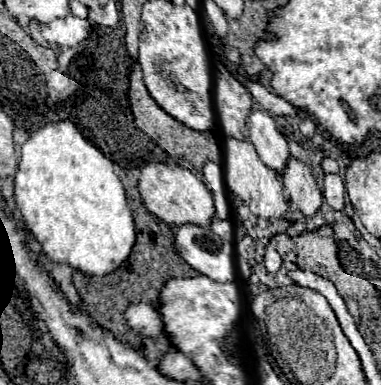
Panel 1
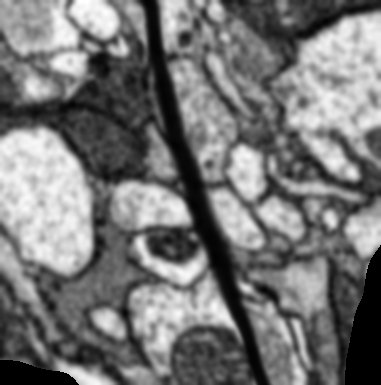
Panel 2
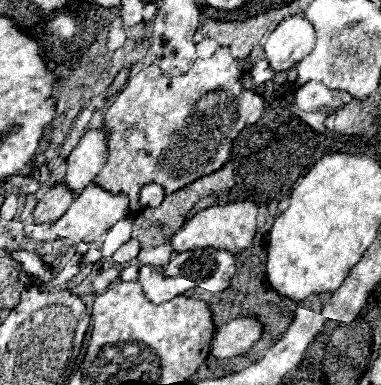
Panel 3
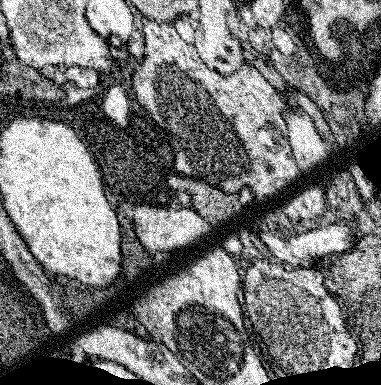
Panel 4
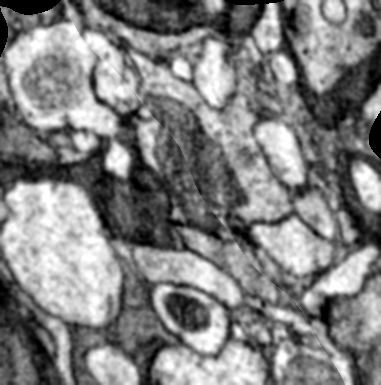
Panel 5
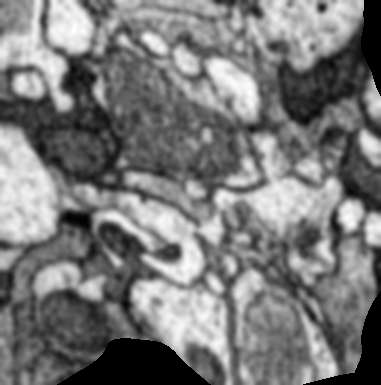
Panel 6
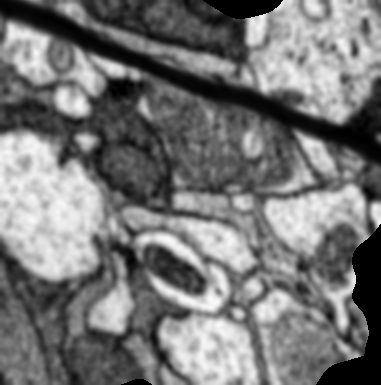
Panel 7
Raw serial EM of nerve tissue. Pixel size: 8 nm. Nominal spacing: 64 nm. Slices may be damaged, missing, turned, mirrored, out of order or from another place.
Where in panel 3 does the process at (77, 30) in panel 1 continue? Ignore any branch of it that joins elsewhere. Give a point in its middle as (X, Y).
(310, 97)

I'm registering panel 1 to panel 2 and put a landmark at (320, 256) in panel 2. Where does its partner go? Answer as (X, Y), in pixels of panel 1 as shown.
(330, 225)

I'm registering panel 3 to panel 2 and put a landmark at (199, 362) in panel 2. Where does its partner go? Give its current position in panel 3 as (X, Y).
(132, 371)

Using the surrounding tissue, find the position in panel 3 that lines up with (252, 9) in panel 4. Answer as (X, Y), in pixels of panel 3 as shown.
(140, 13)

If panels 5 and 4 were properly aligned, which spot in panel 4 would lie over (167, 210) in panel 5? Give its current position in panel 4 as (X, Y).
(173, 172)

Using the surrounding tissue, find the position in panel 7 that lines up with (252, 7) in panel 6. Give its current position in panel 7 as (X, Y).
(258, 61)

